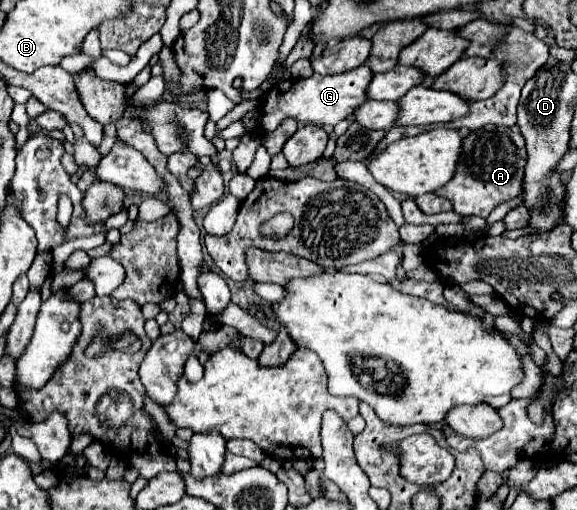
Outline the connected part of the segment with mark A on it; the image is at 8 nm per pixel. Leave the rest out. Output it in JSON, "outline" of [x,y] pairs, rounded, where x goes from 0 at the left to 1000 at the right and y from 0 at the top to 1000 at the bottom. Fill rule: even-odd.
{"outline":[[[841,245],[806,269],[792,339],[757,375],[757,382],[782,390],[785,414],[795,422],[844,425],[861,402],[886,394],[903,378],[910,316],[910,276],[896,253]]]}

